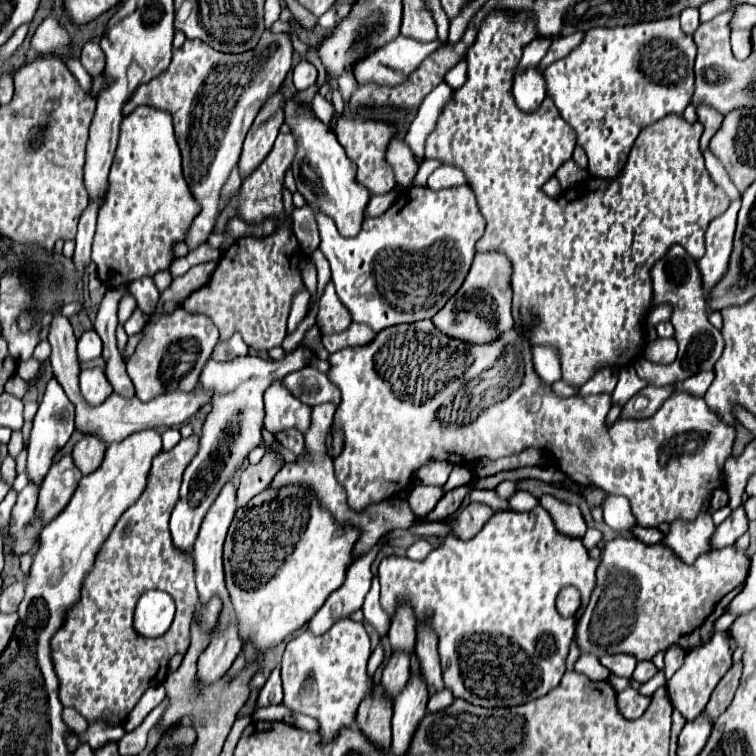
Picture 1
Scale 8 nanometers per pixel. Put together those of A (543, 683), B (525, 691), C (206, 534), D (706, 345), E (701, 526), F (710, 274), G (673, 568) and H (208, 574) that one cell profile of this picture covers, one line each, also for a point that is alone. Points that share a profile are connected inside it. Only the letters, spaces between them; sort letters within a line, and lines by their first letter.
A B
C H
D
E
F
G

